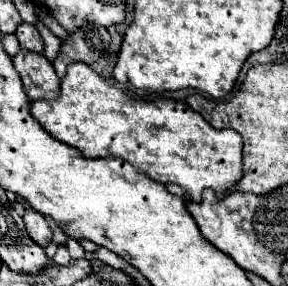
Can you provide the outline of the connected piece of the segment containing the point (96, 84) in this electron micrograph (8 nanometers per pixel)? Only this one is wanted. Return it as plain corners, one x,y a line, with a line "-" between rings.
71,63
67,75
61,79
61,91
55,99
37,99
31,101
31,115
59,141
79,149
83,157
121,157
131,163
137,171
149,175
159,183
177,183
193,201
201,201
201,191
205,187
225,193
241,179
241,147
237,131
231,129
213,129
197,111
187,107
181,101
159,98
154,101
135,101
125,91
105,83
89,65

